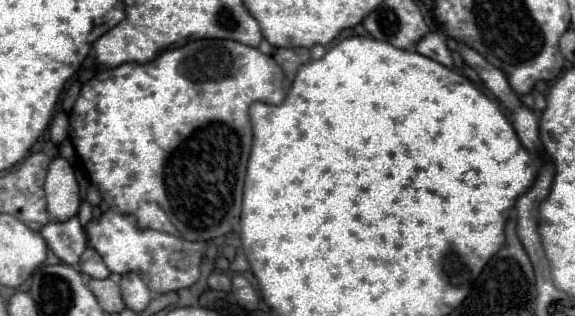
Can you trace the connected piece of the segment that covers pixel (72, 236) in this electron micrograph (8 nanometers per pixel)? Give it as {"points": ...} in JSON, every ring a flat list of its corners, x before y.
{"points":[[77,217,59,223,47,223,41,229,43,239,47,241,49,249,67,265,77,265,81,253,85,251,85,233]]}

